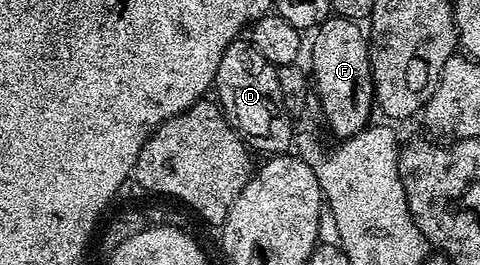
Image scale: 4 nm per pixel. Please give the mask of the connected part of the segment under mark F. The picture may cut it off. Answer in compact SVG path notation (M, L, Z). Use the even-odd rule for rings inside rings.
M340 17L326 19L315 34L311 79L321 102L321 115L338 140L350 139L362 127L370 126L369 114L375 111L369 40L360 22Z

